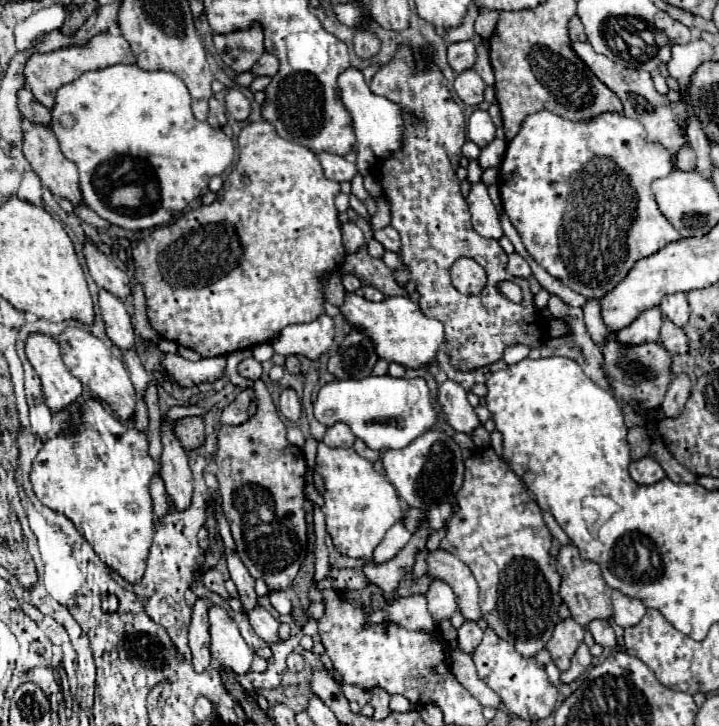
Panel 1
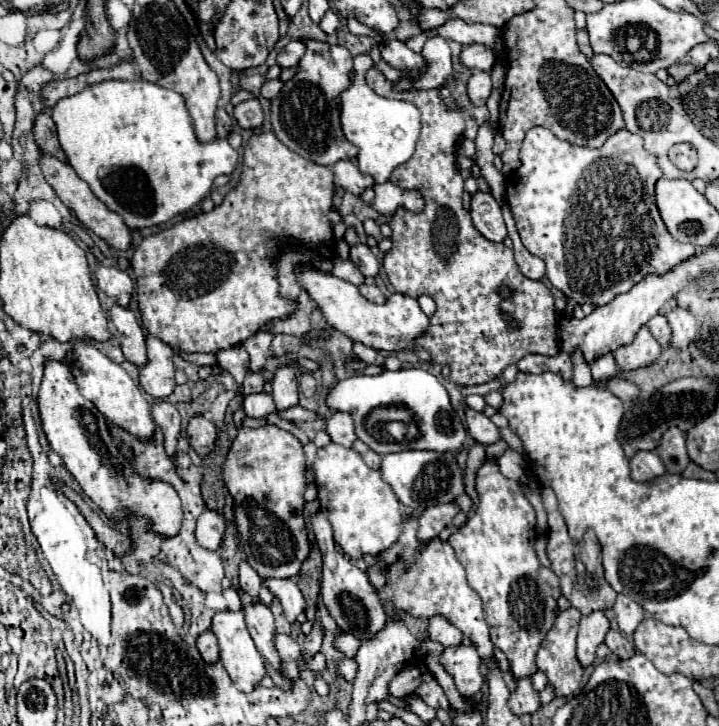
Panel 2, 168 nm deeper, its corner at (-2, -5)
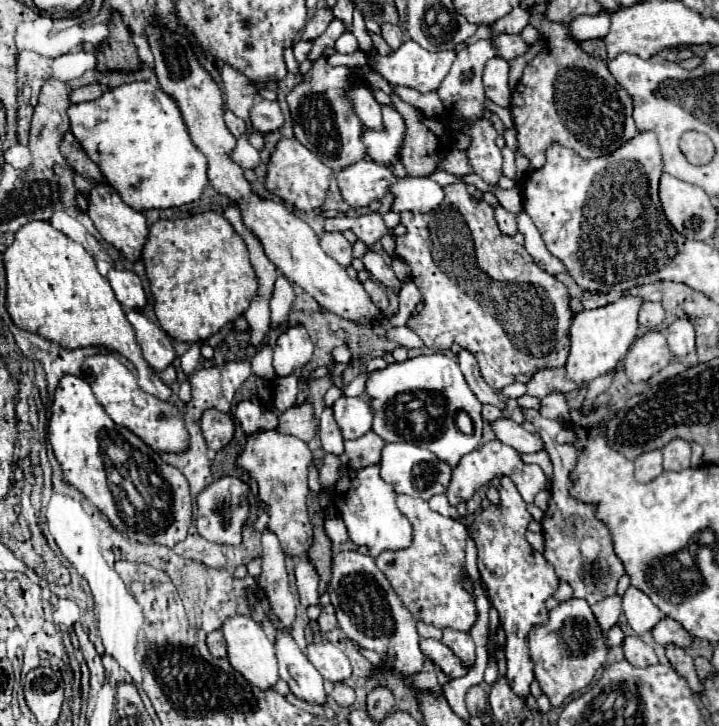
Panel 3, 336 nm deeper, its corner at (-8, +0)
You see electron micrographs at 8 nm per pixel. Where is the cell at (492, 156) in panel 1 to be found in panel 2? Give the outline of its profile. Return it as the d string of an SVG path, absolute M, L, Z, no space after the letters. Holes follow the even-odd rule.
M475 193L471 201L471 217L479 233L489 241L503 241L507 227L501 215L501 207L491 193Z

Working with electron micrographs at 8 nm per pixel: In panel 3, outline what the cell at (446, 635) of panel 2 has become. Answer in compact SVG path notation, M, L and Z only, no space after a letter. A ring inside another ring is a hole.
M443 628L443 644L447 644L467 666L475 662L475 644L467 632L459 632L453 628Z

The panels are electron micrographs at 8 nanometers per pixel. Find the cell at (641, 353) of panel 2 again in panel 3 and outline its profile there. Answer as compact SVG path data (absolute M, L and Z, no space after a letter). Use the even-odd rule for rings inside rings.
M647 332L635 340L625 354L625 374L631 382L649 380L671 360L665 332Z

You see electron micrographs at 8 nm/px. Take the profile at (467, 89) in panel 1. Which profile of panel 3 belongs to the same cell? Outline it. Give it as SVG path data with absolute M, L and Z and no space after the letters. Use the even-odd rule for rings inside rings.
M497 56L487 62L485 72L483 72L485 96L503 108L509 108L509 102L511 102L511 90L507 84L507 74L509 74L509 64Z

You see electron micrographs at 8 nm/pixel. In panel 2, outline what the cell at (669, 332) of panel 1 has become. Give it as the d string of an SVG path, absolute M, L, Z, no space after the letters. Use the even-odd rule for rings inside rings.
M663 315L651 317L651 319L645 323L645 327L651 331L651 335L653 335L663 347L669 345L669 341L671 341L671 327L669 327L669 323L667 323L667 319L665 319Z

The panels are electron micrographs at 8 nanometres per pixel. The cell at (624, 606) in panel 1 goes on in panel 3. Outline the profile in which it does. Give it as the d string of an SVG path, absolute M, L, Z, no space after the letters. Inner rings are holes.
M629 586L623 596L623 610L625 610L629 626L637 634L649 632L663 618L661 610L657 606L653 606L649 596L633 586Z

